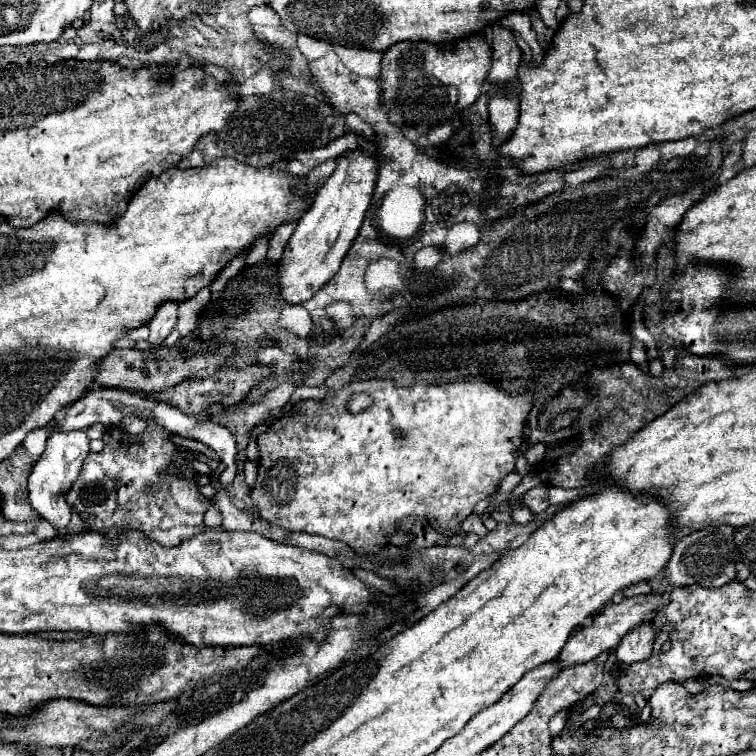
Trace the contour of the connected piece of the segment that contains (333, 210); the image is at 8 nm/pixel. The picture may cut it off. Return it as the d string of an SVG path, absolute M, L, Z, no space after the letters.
M344 152L338 158L338 166L334 174L326 180L324 186L318 188L314 196L314 204L300 218L294 234L290 236L282 260L280 260L280 294L286 304L302 304L310 300L340 268L346 252L354 244L358 230L362 226L364 214L370 206L374 188L378 180L376 158L362 152Z

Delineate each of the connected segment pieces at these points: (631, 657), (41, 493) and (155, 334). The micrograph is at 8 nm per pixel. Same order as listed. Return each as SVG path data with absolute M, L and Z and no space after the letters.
M650 622L642 624L642 626L636 626L632 632L628 632L622 638L620 646L616 648L618 664L630 666L634 662L646 660L648 656L652 656L652 646L654 646L654 640L656 640L658 632L671 632L672 630L674 630L674 624L662 626L660 630L656 630Z
M84 430L80 432L52 432L48 442L46 442L46 450L44 454L38 458L38 462L32 468L32 474L28 478L28 492L30 492L30 506L34 508L34 512L44 518L46 522L52 524L52 528L56 530L56 534L60 538L66 538L70 534L68 524L72 518L72 512L64 500L64 494L68 492L68 488L72 486L72 480L78 476L84 458L90 452L90 438L86 436Z
M166 302L164 306L160 306L160 310L156 312L156 316L150 322L150 336L148 336L148 344L150 346L160 346L166 336L170 334L170 330L176 326L176 314L178 314L178 304L174 302Z

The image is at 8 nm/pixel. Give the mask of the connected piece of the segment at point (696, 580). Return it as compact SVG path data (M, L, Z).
M702 528L700 532L692 532L684 538L680 538L674 546L674 552L668 560L668 580L678 586L708 586L708 588L720 588L722 584L728 584L736 576L734 566L734 528Z

